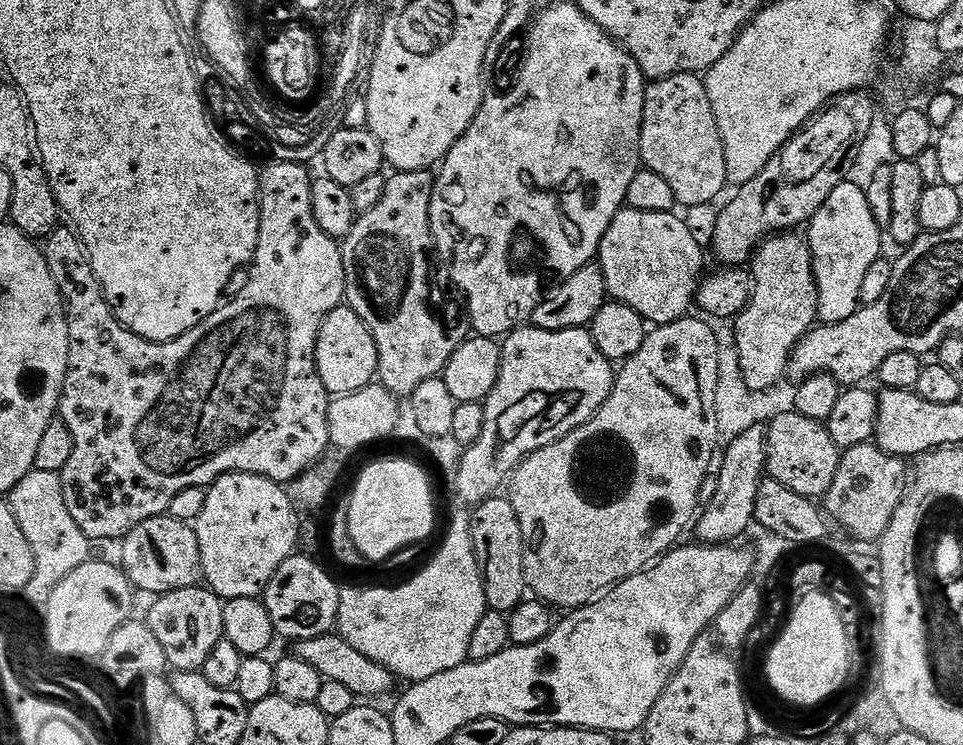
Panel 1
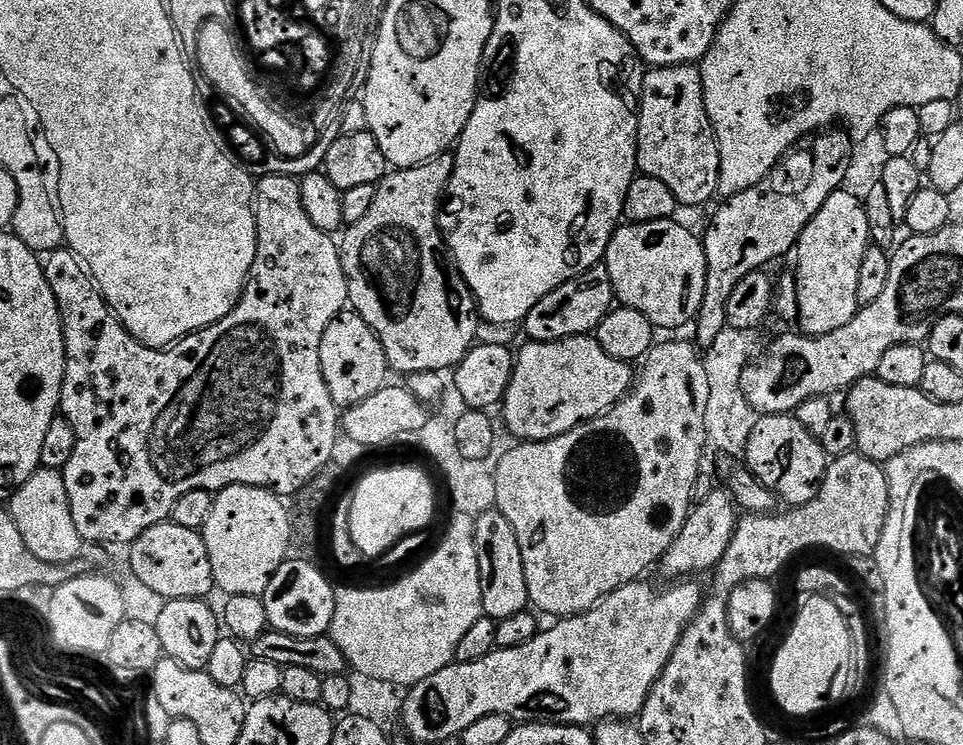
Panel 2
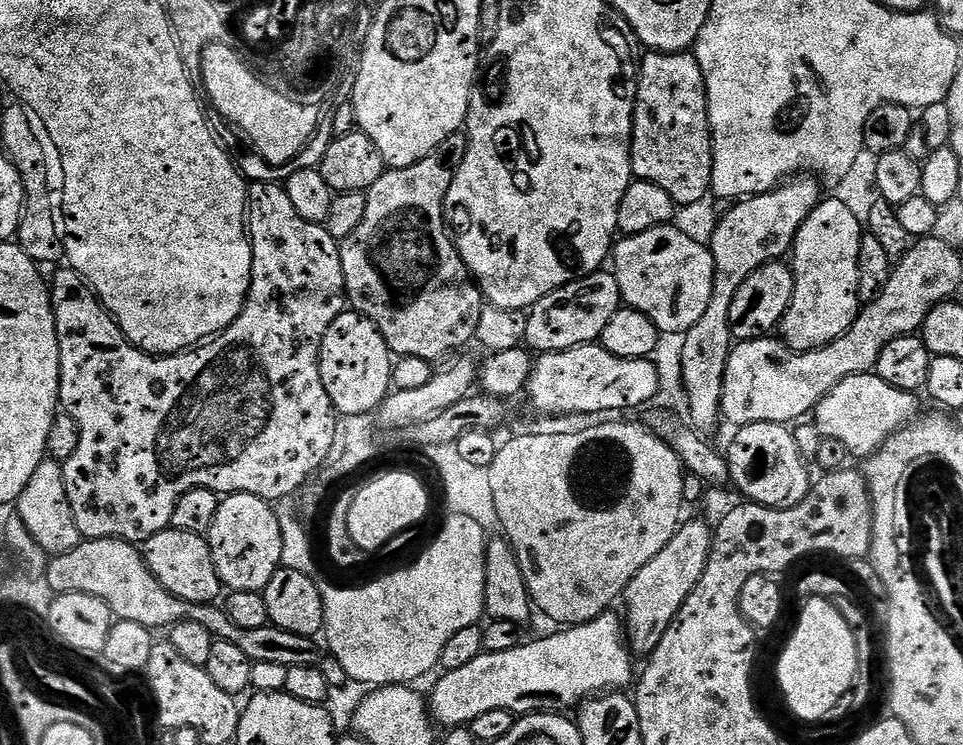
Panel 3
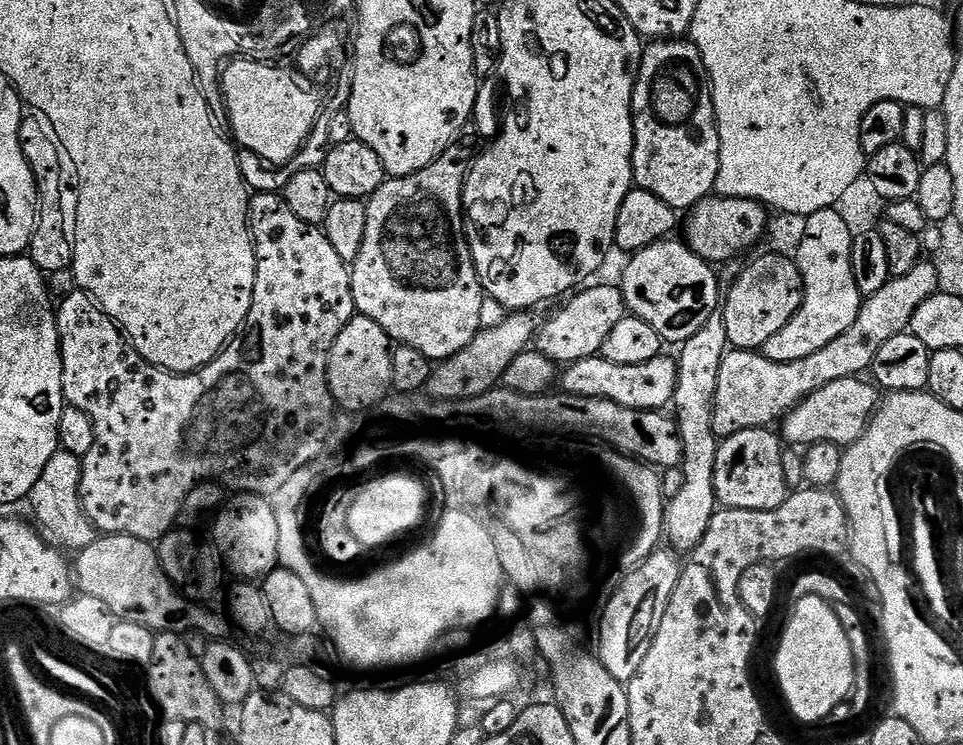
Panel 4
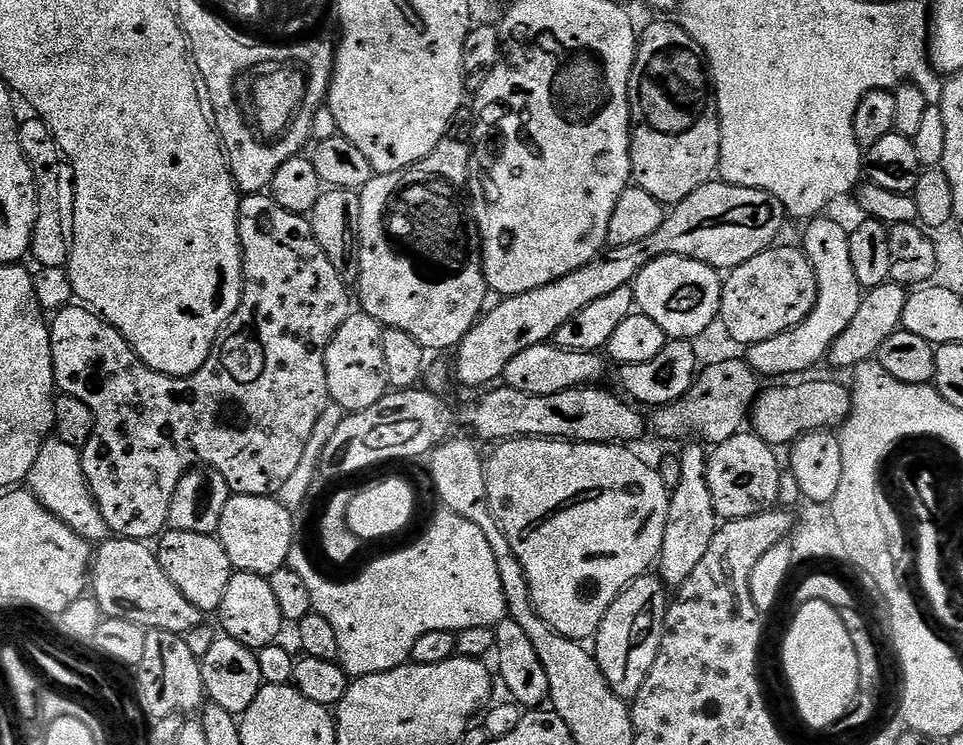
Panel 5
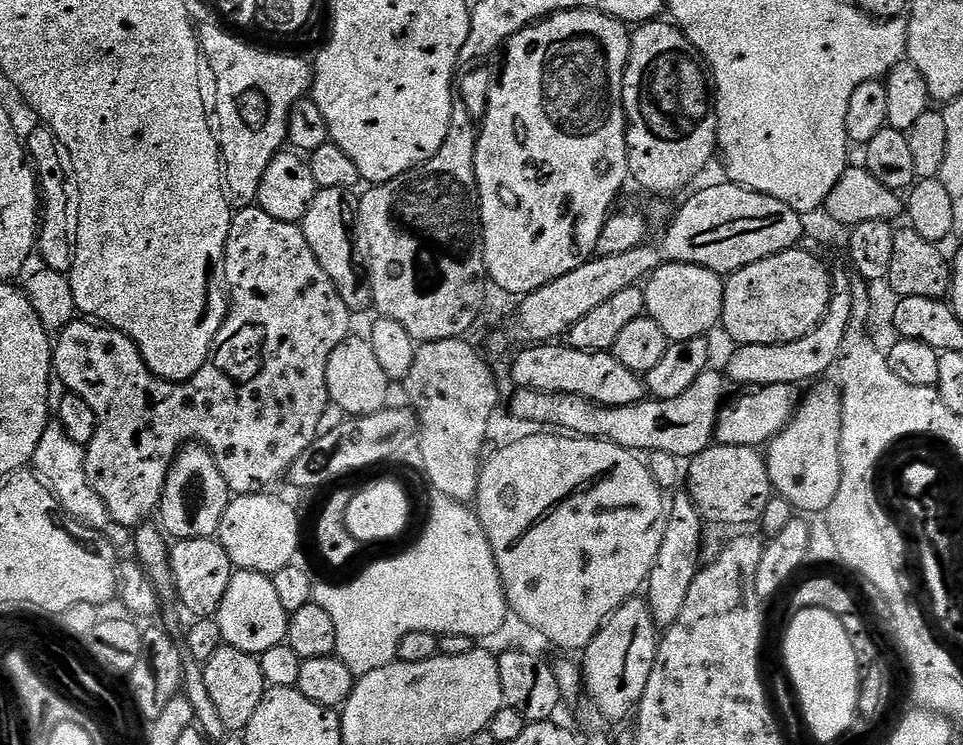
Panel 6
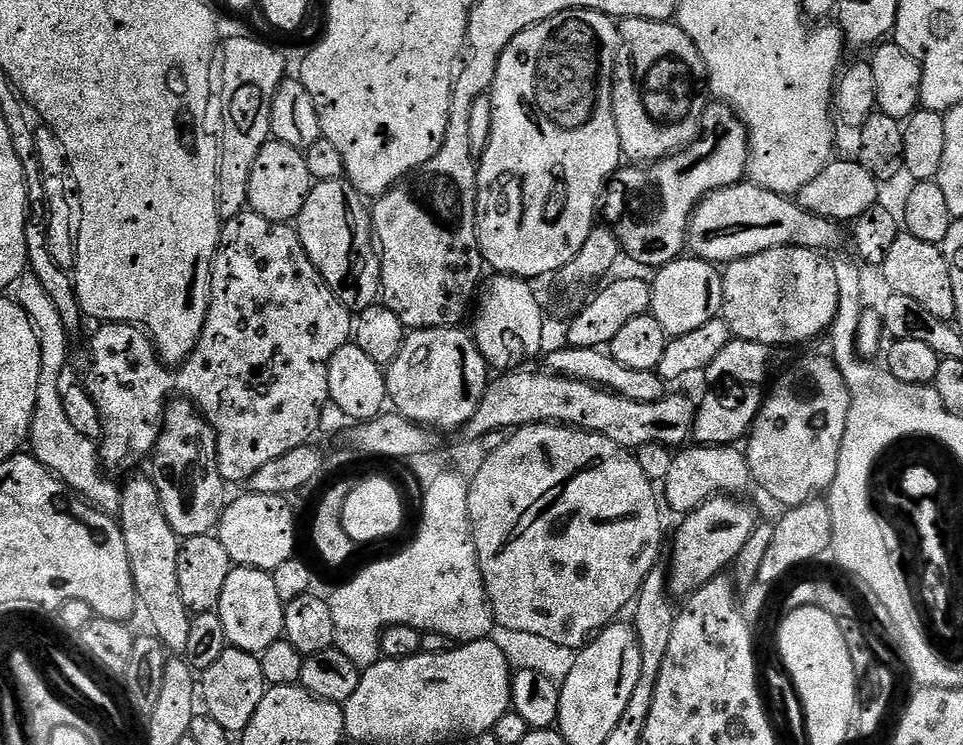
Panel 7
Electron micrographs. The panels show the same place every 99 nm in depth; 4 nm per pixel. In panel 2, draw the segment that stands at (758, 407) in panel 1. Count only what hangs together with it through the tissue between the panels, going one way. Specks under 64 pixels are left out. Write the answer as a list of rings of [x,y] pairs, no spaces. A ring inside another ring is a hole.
[[[726,326],[705,355],[708,394],[703,403],[703,424],[706,426],[709,445],[718,454],[741,455],[760,417],[741,392],[742,370],[752,354],[752,338],[747,332]]]

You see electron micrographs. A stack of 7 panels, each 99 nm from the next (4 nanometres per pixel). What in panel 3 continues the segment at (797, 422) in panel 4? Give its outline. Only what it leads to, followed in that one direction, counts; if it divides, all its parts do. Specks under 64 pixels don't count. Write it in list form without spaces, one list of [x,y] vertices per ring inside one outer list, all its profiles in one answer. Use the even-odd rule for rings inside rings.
[[[863,372],[850,378],[842,378],[814,410],[814,423],[825,440],[842,442],[849,457],[867,458],[873,456],[890,437],[907,428],[921,415],[922,409],[917,393],[903,392],[890,382],[882,382],[872,372]]]

